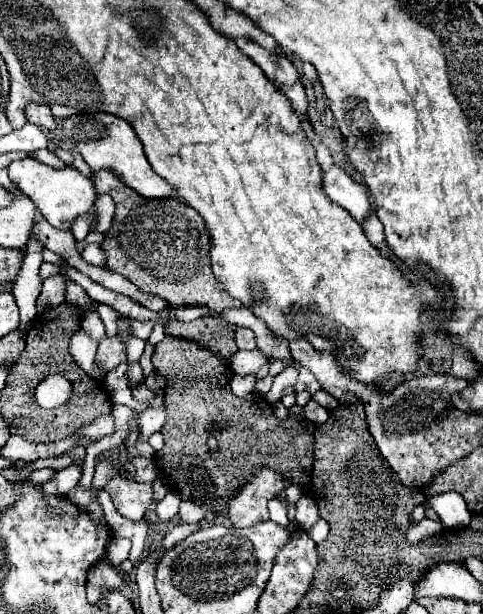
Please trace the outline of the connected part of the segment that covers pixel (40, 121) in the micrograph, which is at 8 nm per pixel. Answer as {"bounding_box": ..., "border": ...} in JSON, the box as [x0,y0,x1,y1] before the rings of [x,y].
{"bounding_box":[27,105,57,133],"border":[[[27,105],[27,121],[37,127],[47,127],[49,133],[53,133],[57,127],[49,105]]]}

